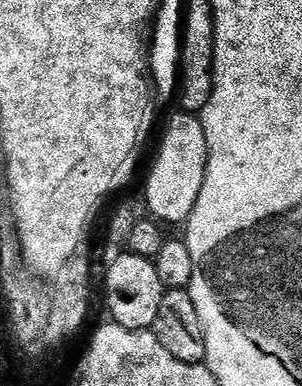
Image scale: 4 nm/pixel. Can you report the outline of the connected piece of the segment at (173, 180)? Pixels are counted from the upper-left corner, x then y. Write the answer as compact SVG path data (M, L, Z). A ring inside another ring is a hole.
M176 111L164 129L164 138L160 141L156 162L148 173L148 186L142 193L143 200L147 202L147 212L165 226L183 226L194 211L194 203L198 203L202 183L206 179L207 162L206 133L199 116Z

